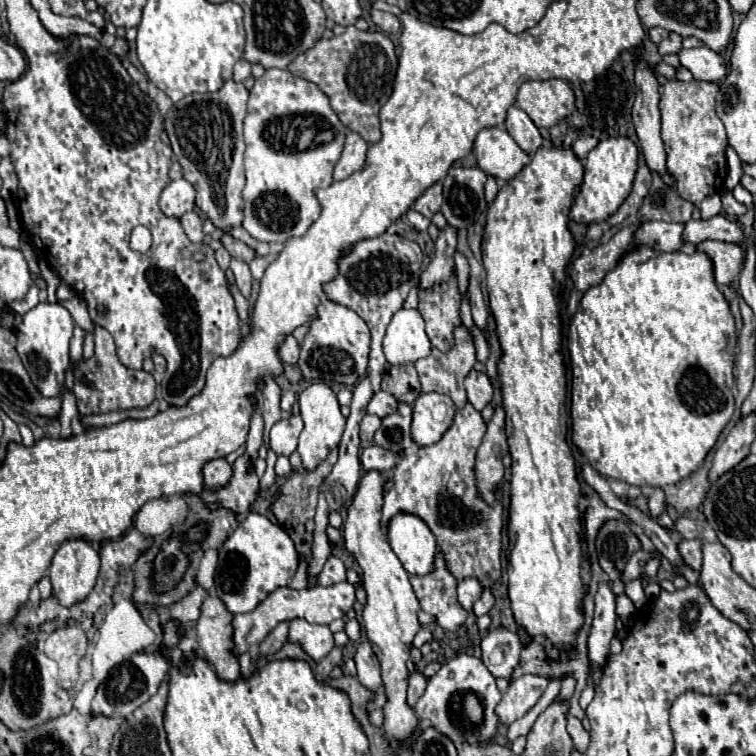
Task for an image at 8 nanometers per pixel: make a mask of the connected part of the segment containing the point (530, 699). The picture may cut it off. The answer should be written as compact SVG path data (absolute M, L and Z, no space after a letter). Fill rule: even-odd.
M525 674L525 676L511 680L507 692L503 694L501 702L495 708L495 714L507 726L511 722L523 718L537 704L537 700L545 692L547 684L549 682L545 678L531 676L531 674Z

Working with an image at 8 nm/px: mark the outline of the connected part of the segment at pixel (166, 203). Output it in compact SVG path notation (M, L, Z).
M185 178L181 180L173 180L171 184L165 186L161 198L159 198L159 206L167 216L183 216L185 212L191 212L195 208L195 188L191 182L187 182Z

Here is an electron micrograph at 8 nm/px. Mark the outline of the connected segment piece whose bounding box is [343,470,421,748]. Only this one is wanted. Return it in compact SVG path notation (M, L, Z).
M369 470L359 480L353 502L347 508L347 520L343 524L343 542L345 542L345 548L355 556L363 572L363 588L367 592L367 604L363 608L363 624L369 640L377 644L383 652L381 676L383 676L383 690L387 696L387 704L383 706L383 714L385 714L383 728L389 742L397 748L407 738L411 738L419 726L419 718L415 710L407 704L407 676L409 676L407 660L411 654L411 642L421 626L417 622L419 604L417 604L417 598L413 596L409 574L399 562L399 558L393 554L385 538L385 524L381 520L385 482L387 482L387 476L379 470Z

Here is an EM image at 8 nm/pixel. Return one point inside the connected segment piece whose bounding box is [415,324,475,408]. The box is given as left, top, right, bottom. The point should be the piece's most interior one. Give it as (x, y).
(443, 372)

